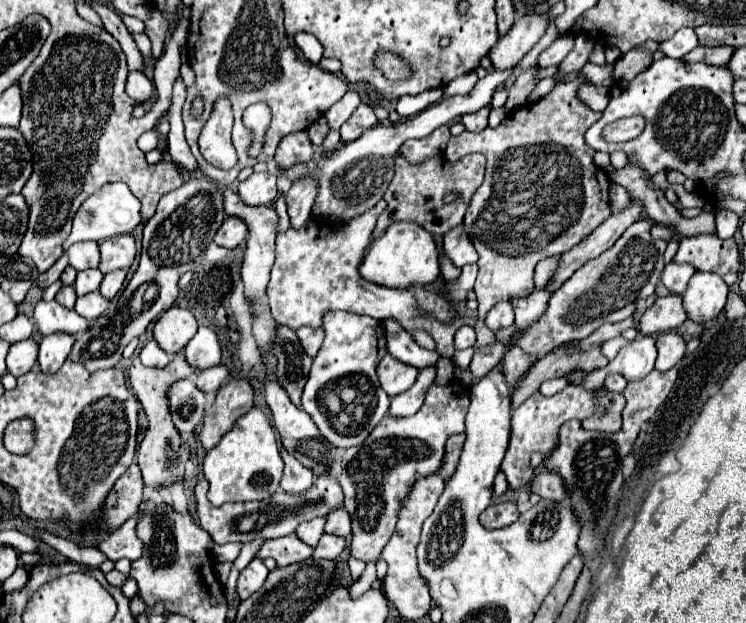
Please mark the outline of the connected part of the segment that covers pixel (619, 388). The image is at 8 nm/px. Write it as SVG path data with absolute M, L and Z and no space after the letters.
M610 373L608 377L606 377L606 381L604 381L604 385L610 389L610 391L616 391L616 393L622 393L624 389L626 389L626 379L622 377L622 375L618 375L618 373Z

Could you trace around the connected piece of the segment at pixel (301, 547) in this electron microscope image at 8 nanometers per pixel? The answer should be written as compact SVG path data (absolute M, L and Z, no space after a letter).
M290 533L290 535L286 535L286 537L266 541L266 543L262 545L262 549L258 551L258 557L262 557L262 559L274 557L276 563L278 563L280 567L284 567L284 565L290 565L290 563L294 563L294 561L302 561L302 559L310 557L312 551L314 551L314 549L312 549L310 545L302 543L296 533Z

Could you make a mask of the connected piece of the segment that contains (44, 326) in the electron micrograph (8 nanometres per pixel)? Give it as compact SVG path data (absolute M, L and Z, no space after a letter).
M40 301L36 305L34 319L42 335L52 335L52 333L78 335L82 331L88 331L86 319L82 319L76 311L66 309L56 301Z

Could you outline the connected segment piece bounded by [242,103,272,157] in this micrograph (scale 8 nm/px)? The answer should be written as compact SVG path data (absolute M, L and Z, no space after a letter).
M254 103L244 111L244 125L254 131L254 143L250 147L250 157L258 157L264 147L264 133L272 121L270 107L266 103Z

